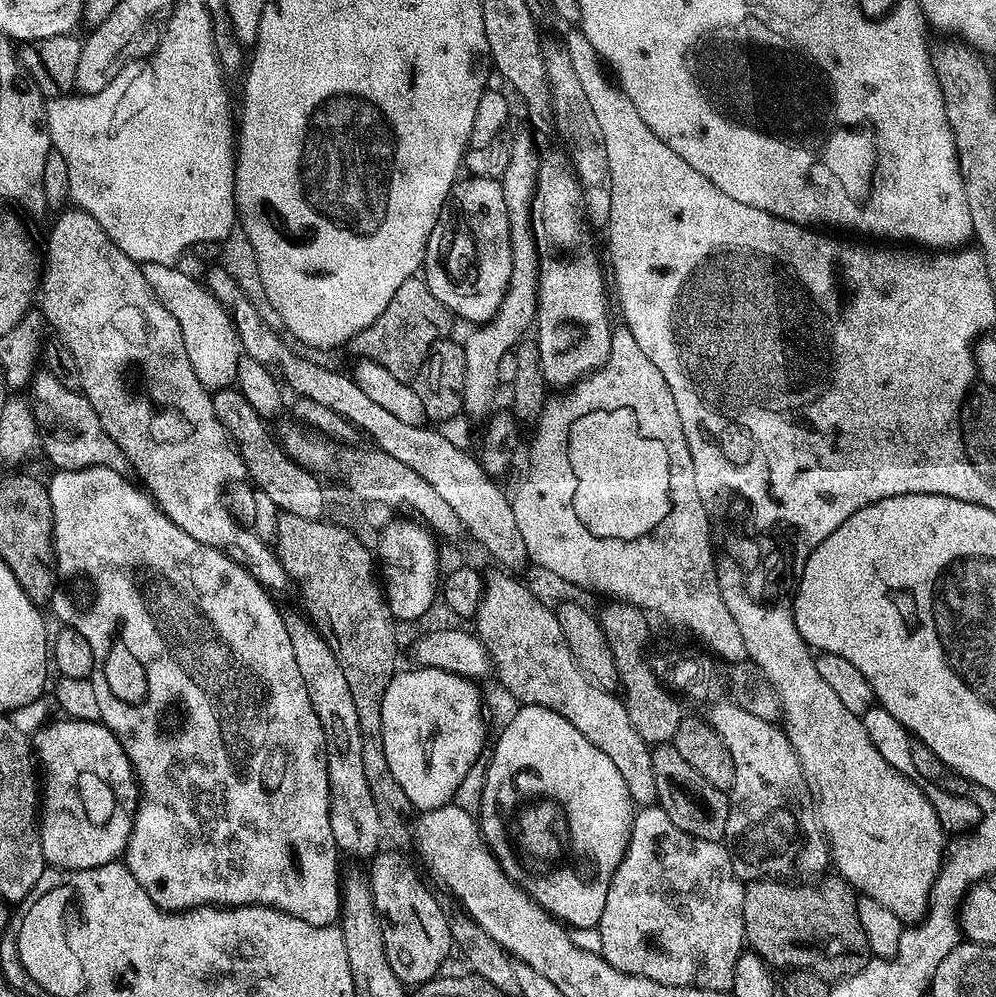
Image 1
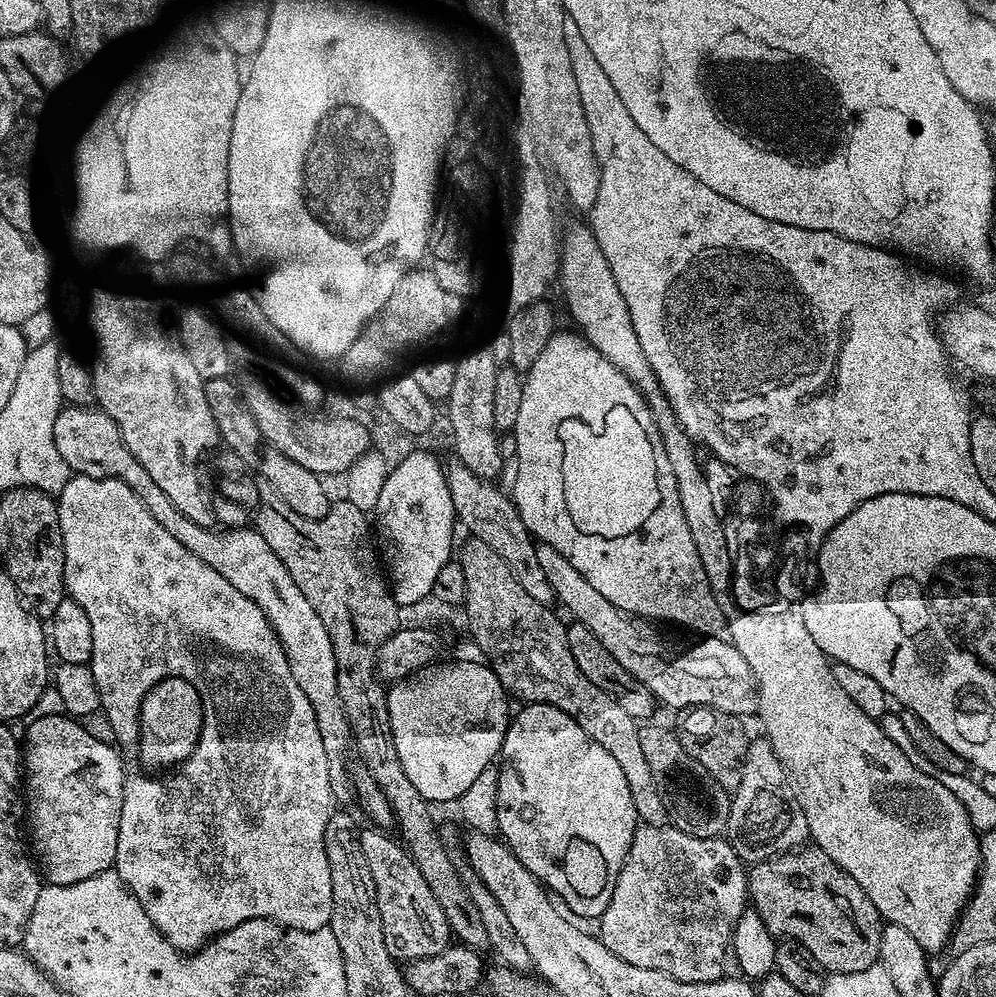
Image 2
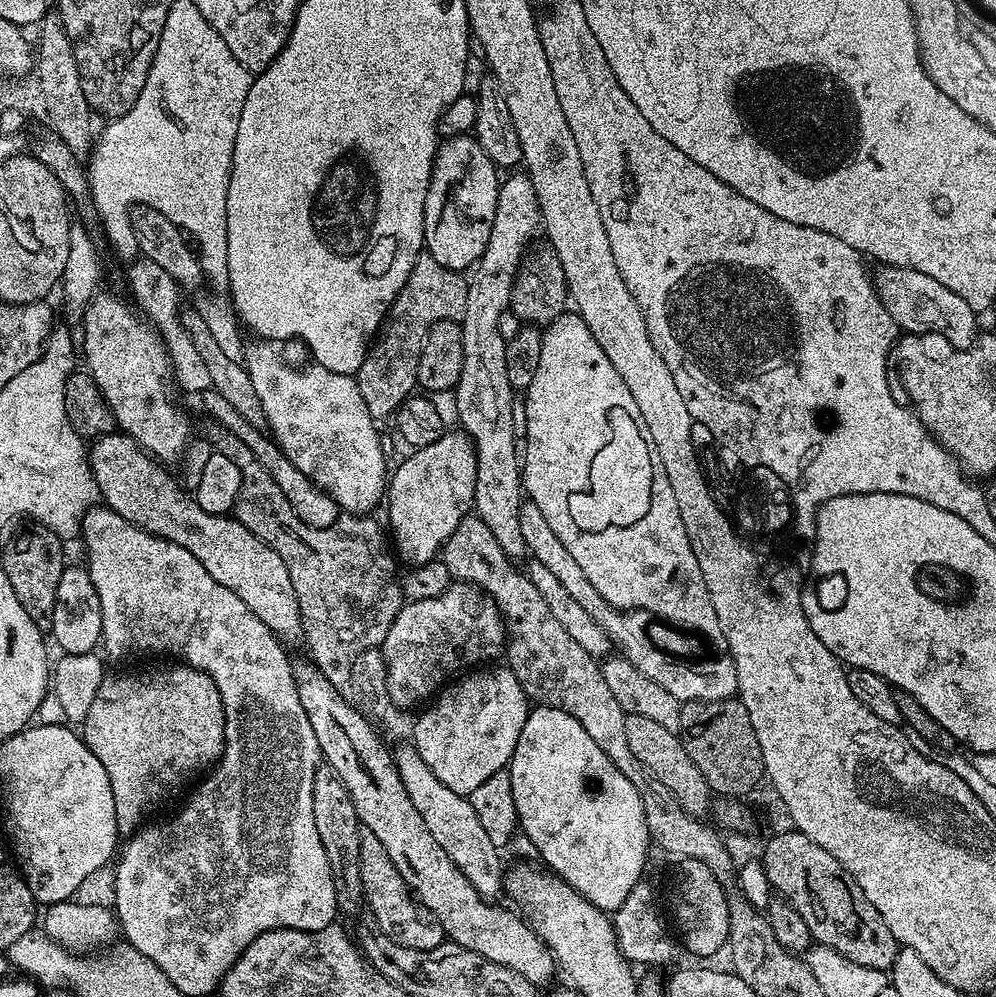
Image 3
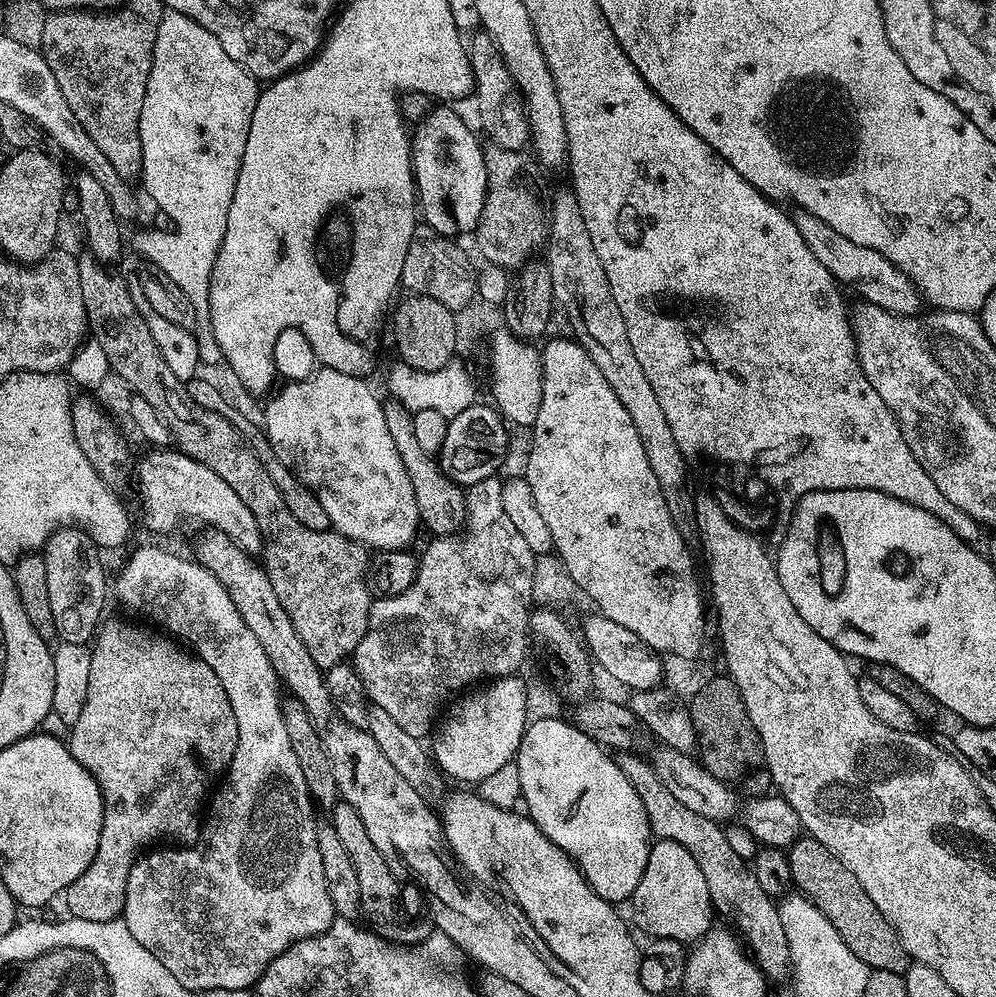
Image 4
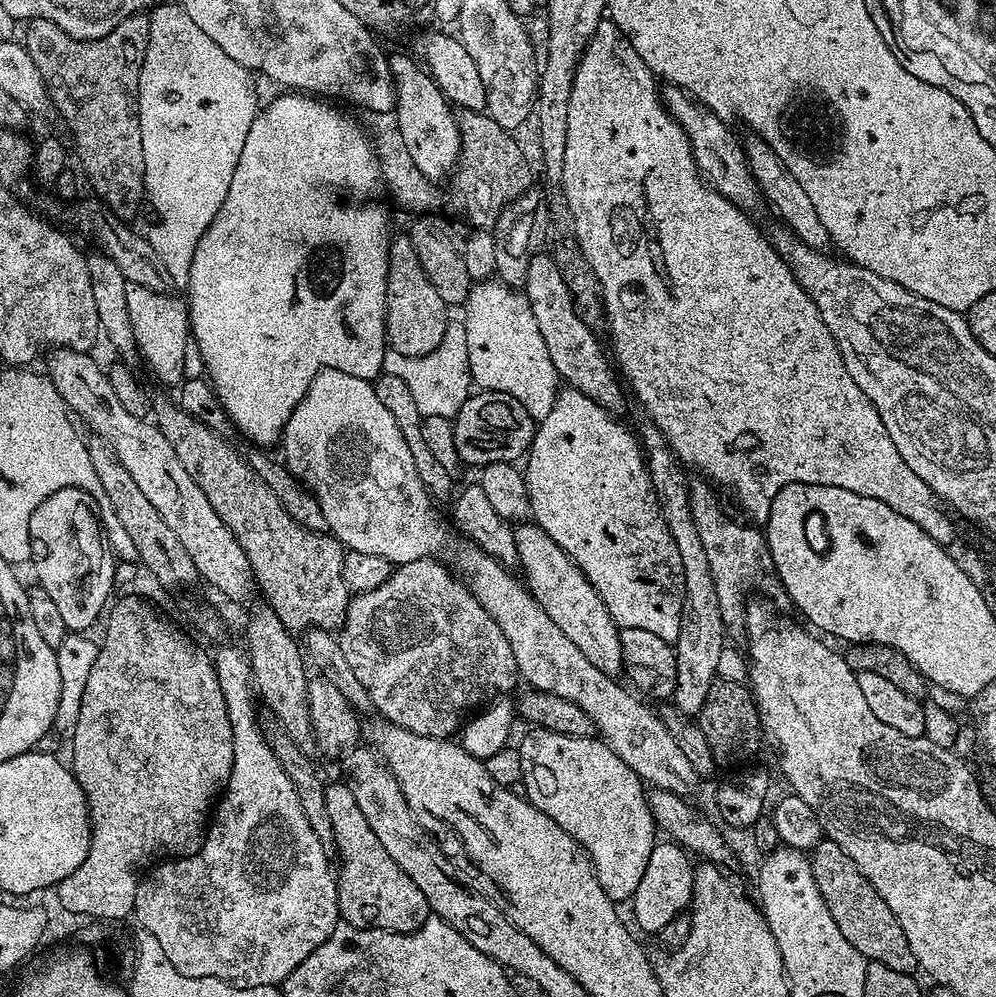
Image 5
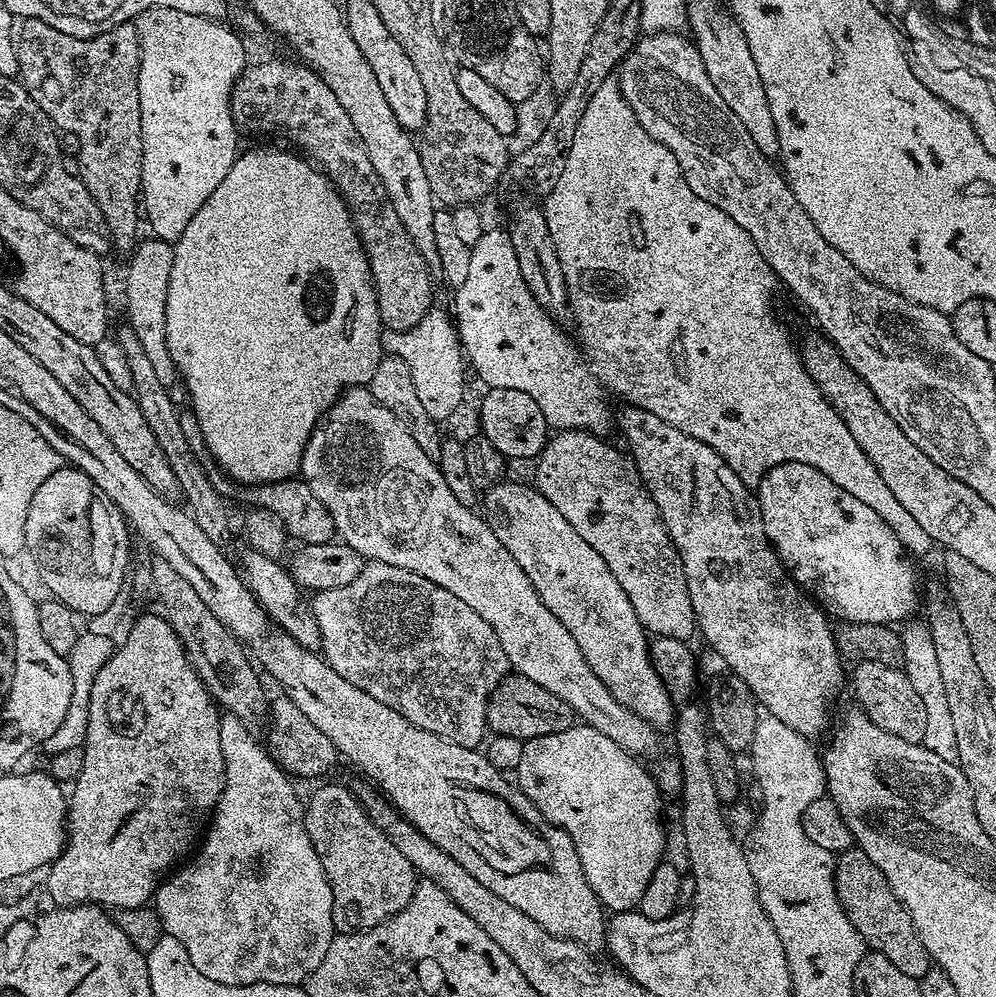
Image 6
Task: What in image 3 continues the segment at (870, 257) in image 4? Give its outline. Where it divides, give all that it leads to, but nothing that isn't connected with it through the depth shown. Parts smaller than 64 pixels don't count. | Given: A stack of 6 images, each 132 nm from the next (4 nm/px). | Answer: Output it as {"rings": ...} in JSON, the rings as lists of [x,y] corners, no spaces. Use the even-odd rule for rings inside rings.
{"rings":[[[884,266],[879,270],[881,272],[875,273],[874,276],[876,293],[880,295],[880,301],[886,306],[886,310],[890,310],[890,318],[894,318],[897,329],[908,334],[923,334],[925,332],[942,334],[955,348],[969,348],[971,344],[976,343],[978,339],[978,331],[976,332],[978,314],[970,306],[966,306],[966,301],[958,298],[958,294],[954,294],[954,290],[949,290],[946,286],[942,286],[942,282],[930,278],[930,274],[922,274],[913,268]]]}

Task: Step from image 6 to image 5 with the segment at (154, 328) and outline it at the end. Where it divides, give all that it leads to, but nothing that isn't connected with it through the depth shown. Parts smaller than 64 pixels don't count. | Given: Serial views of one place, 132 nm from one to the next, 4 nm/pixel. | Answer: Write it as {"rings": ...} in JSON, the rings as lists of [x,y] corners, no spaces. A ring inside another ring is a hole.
{"rings":[[[129,284],[126,290],[126,306],[130,309],[130,324],[134,326],[136,347],[142,360],[164,384],[179,386],[184,383],[184,363],[190,352],[190,325],[188,305],[176,294],[148,290],[141,284]]]}

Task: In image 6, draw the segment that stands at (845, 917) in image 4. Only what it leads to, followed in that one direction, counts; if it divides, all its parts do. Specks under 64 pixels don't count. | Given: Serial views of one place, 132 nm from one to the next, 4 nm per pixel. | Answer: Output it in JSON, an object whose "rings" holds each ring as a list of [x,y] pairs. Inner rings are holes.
{"rings":[[[855,846],[836,856],[836,897],[854,930],[871,951],[882,954],[902,970],[902,974],[910,974],[910,978],[920,981],[928,969],[933,967],[926,946],[922,946],[922,938],[914,930],[914,922],[910,918],[904,903],[896,897],[889,886],[887,878],[878,870],[861,848]]]}

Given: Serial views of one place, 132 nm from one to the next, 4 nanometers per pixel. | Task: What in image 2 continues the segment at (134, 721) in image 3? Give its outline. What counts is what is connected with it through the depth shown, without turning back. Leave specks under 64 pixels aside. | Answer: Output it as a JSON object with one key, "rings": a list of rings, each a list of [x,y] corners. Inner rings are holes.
{"rings":[[[168,678],[155,684],[146,694],[140,707],[140,760],[148,770],[168,770],[190,758],[202,734],[202,698],[190,682],[182,678]]]}

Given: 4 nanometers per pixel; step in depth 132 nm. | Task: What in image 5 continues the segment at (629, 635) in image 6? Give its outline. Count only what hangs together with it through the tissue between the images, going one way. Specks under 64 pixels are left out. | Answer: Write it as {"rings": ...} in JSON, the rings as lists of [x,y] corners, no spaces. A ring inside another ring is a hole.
{"rings":[[[520,522],[515,525],[512,537],[516,543],[515,559],[520,560],[524,567],[523,579],[526,587],[532,593],[533,598],[550,614],[554,626],[586,654],[588,661],[602,674],[613,678],[621,675],[624,667],[622,658],[622,642],[620,641],[620,629],[610,618],[610,610],[606,610],[606,602],[590,586],[586,574],[580,569],[570,557],[542,530],[535,522]]]}

